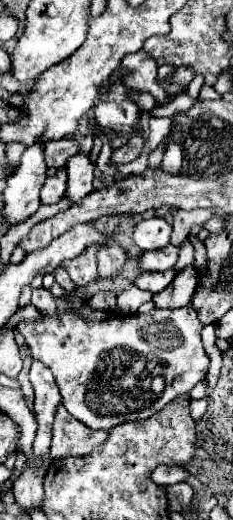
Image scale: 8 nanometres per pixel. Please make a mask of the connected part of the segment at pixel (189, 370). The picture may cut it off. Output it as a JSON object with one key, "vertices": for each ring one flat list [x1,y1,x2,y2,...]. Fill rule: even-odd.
{"vertices":[[33,289,31,303,43,313,41,321,23,321,17,325,19,333,25,337,27,347,33,359,43,361,53,371,57,387,63,397,63,407,79,421,83,421,91,429,111,429,123,421,137,421,147,419,173,401,181,393,189,393,207,373,209,357,201,345,201,329,203,323,191,307,183,309,151,309,149,313,133,313,133,315,119,315,119,313,105,313,85,307,85,303,77,297,61,297,55,299,47,289],[103,351,139,351,139,387,131,385,129,389,113,387,111,381,105,377]]}

